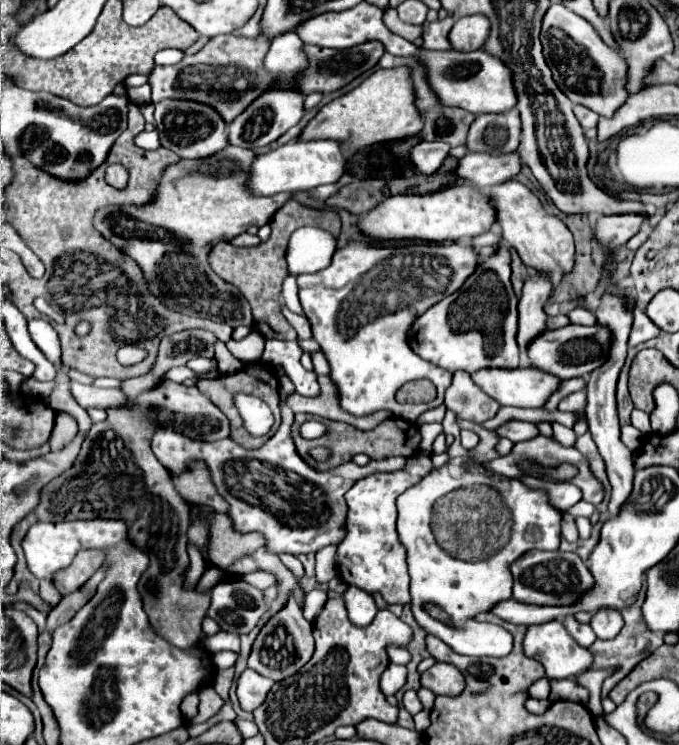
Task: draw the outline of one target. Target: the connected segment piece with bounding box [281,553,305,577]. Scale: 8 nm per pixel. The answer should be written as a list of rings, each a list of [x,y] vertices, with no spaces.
[[[281,555],[281,561],[283,561],[283,565],[295,575],[295,577],[303,577],[305,575],[305,571],[303,571],[303,565],[301,565],[301,561],[295,557],[295,555]]]

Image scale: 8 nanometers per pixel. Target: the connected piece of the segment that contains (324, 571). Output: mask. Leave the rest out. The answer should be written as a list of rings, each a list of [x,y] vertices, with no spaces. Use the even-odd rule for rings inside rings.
[[[323,547],[315,553],[315,571],[319,583],[329,583],[337,575],[335,565],[335,547]]]

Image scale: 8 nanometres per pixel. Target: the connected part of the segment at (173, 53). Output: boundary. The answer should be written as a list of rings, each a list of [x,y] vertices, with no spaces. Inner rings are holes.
[[[163,49],[155,55],[155,63],[157,65],[173,65],[173,63],[179,63],[183,57],[185,57],[185,53],[179,49]]]

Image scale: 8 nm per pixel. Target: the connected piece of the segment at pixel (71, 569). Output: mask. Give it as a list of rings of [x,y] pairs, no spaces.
[[[93,549],[79,551],[67,569],[61,569],[51,577],[53,587],[59,591],[61,597],[77,591],[103,565],[103,559],[105,559],[103,551],[93,551]]]

